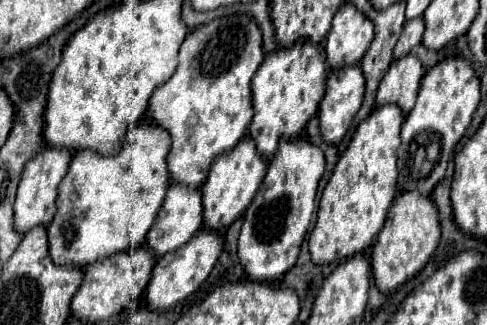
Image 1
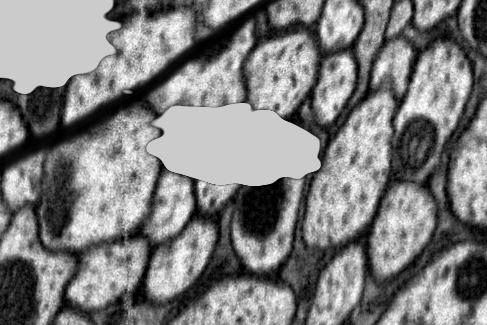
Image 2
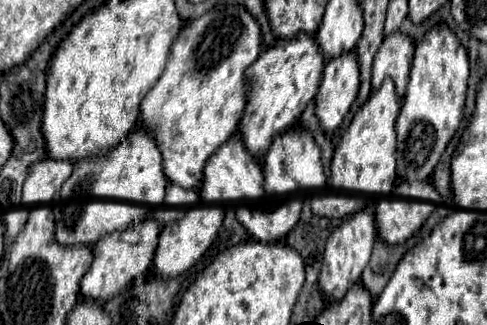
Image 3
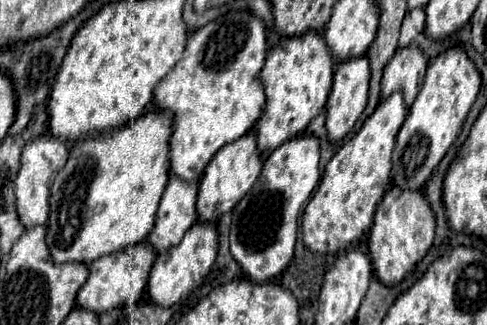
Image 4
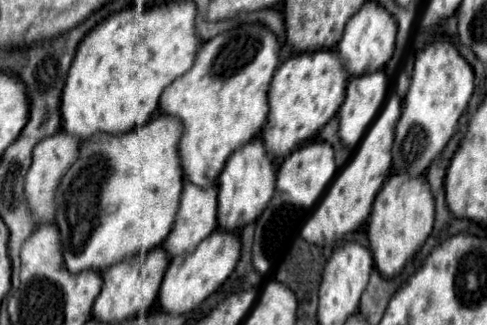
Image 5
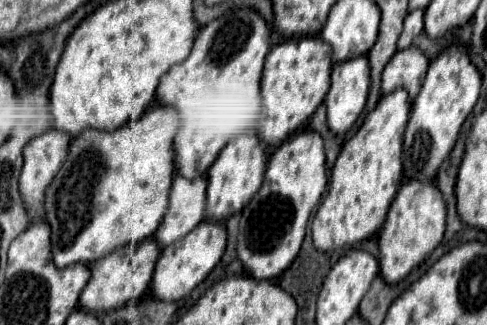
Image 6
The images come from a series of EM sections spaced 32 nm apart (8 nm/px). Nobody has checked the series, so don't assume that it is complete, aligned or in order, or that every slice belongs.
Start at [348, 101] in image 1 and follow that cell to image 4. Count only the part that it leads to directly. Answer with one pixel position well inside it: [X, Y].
[346, 106]

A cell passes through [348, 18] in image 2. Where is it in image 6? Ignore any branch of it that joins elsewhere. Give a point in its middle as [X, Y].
[354, 23]

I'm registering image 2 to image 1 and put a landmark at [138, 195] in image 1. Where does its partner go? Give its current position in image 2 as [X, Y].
[129, 180]

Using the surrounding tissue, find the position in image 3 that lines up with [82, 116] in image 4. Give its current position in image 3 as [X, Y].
[78, 139]

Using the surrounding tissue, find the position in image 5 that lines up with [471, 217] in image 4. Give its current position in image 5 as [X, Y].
[471, 204]

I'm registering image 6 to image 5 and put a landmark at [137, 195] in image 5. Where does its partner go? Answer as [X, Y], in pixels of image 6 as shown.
[127, 191]

